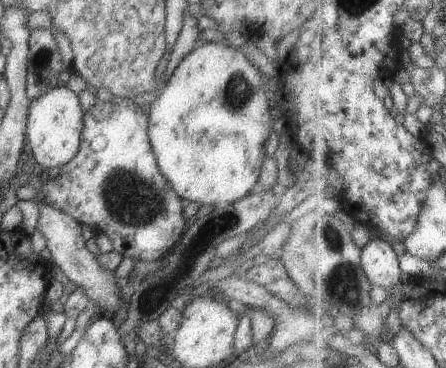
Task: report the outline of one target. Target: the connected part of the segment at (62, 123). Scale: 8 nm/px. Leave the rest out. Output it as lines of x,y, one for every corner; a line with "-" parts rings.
60,83
29,101
25,136
38,169
48,170
66,164
79,149
82,127
83,110
78,103
78,96
66,84

